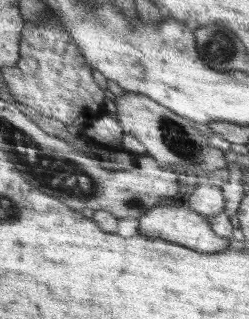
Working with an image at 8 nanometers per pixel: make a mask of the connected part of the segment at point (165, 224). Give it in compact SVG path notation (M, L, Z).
M159 205L148 209L143 217L139 218L139 233L147 237L159 237L179 245L187 245L189 249L198 250L201 253L215 253L230 249L231 238L219 237L211 231L207 217L183 205Z

